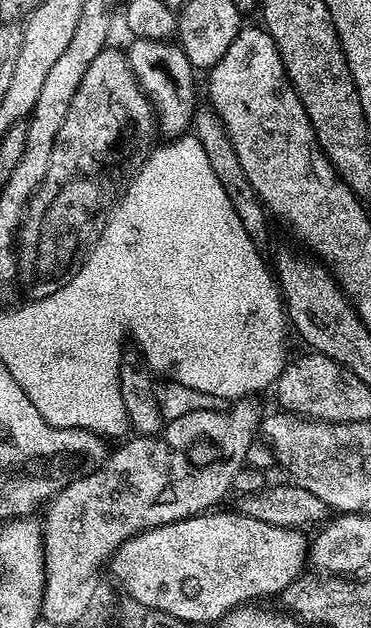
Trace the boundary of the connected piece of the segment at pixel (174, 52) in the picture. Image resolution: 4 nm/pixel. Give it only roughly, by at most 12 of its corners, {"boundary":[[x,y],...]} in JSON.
{"boundary":[[171,40],[130,41],[129,66],[164,137],[195,118],[197,70]]}

